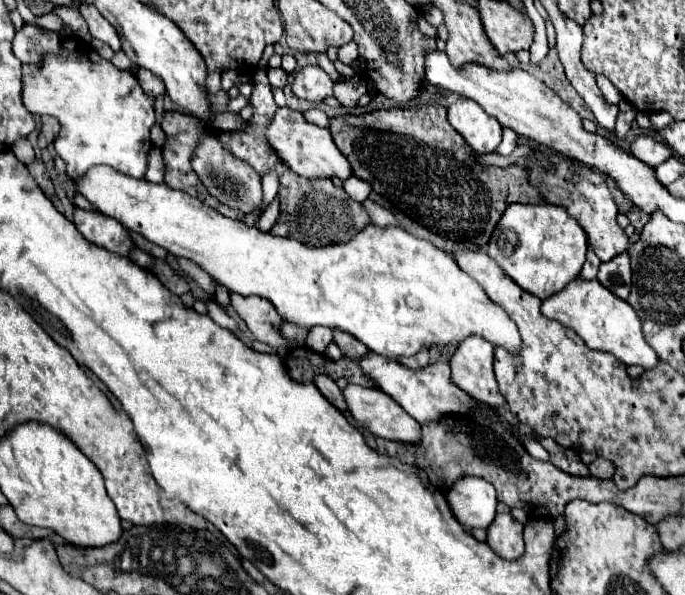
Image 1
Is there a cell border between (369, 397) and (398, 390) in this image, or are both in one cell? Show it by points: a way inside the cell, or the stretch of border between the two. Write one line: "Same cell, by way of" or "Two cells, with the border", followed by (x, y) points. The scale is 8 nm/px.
Two cells, with the border (375, 387), (380, 391), (385, 391), (410, 417), (413, 417), (421, 424)

